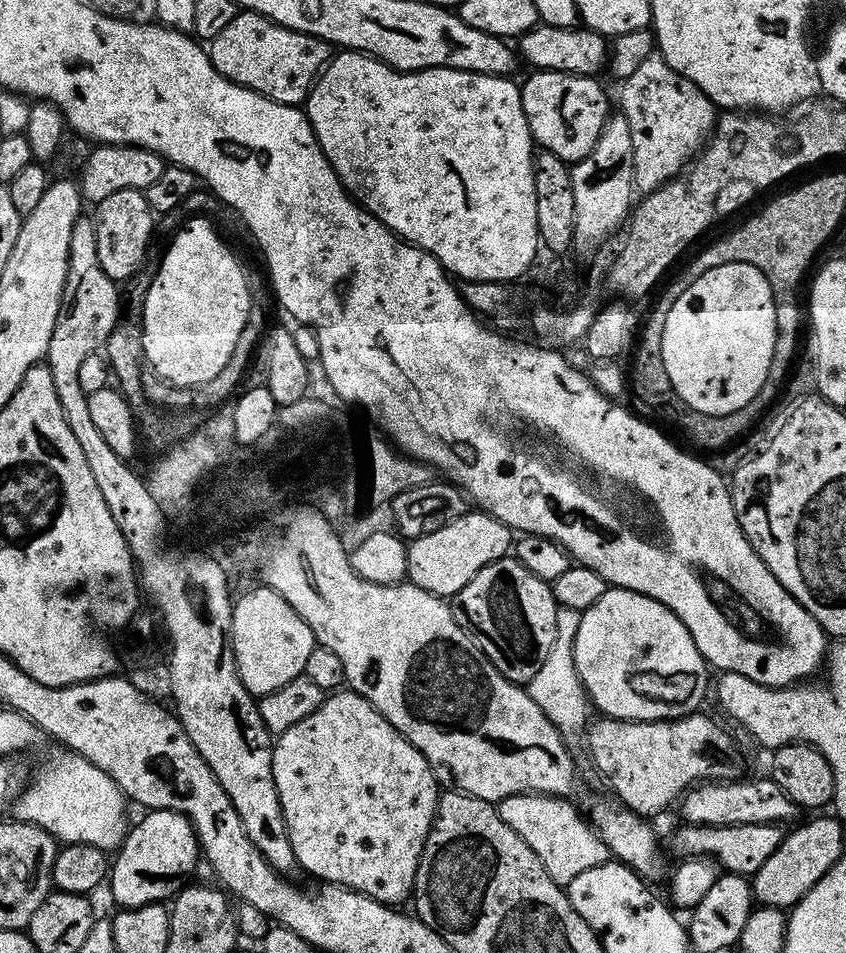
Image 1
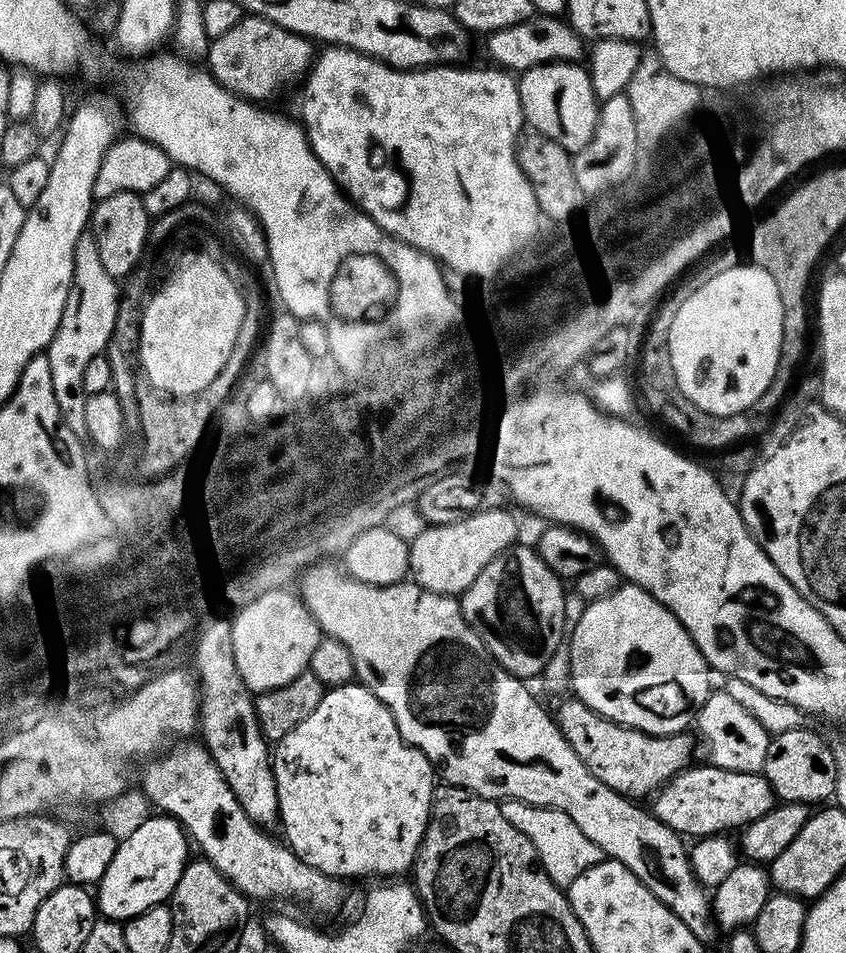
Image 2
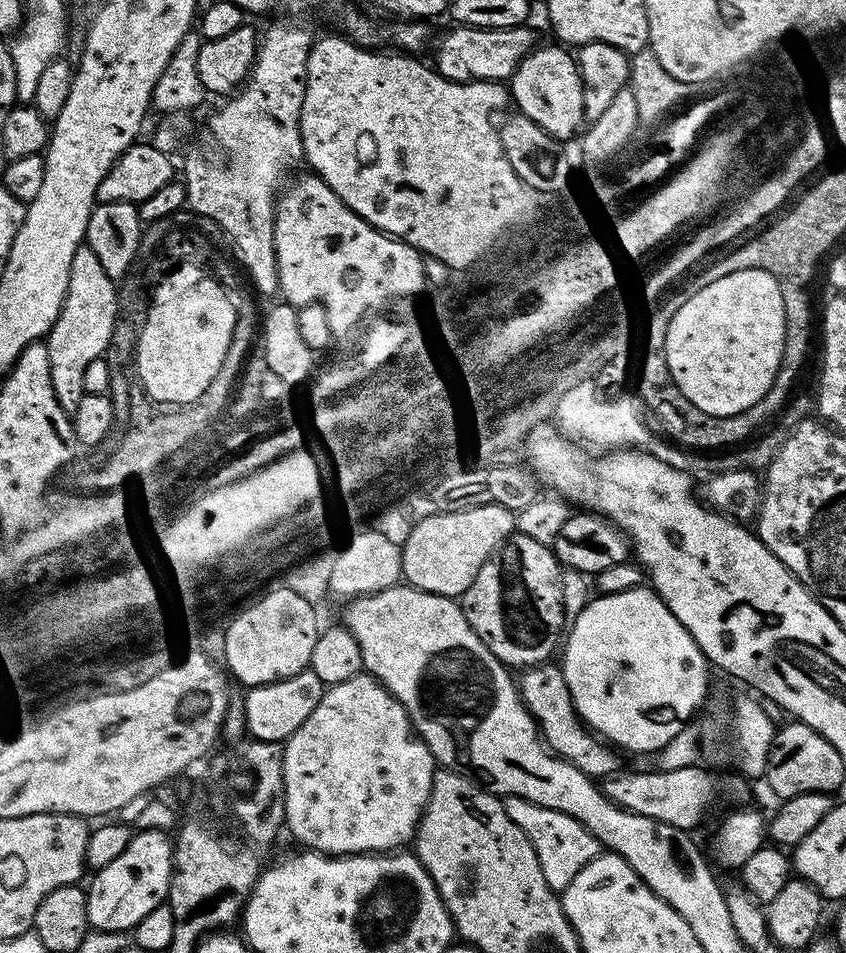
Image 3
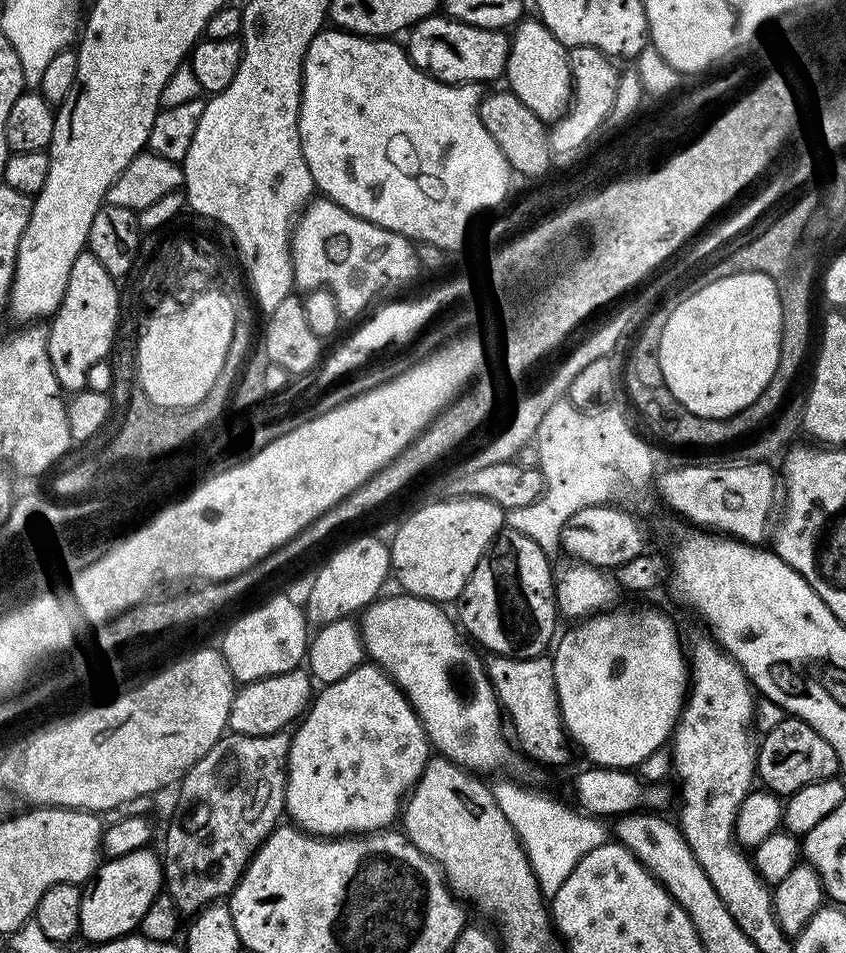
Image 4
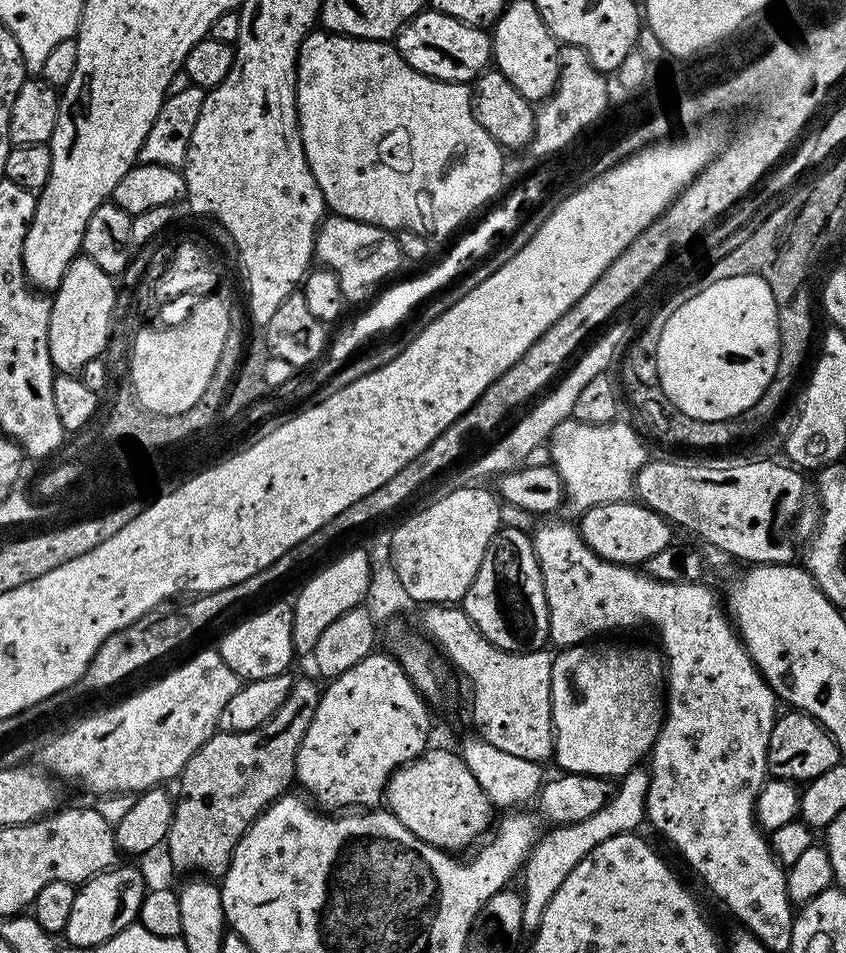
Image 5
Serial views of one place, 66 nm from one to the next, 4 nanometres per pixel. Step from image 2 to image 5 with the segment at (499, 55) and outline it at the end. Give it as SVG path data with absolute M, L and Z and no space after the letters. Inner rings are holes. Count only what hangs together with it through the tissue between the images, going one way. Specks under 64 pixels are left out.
M425 10L409 20L408 25L396 33L394 46L418 74L456 84L475 81L489 67L494 56L491 35L485 29L470 27L435 10Z

